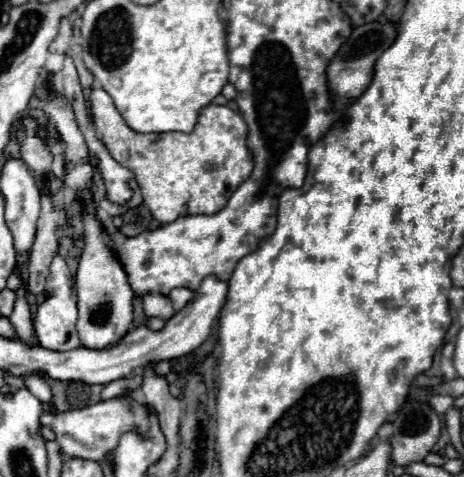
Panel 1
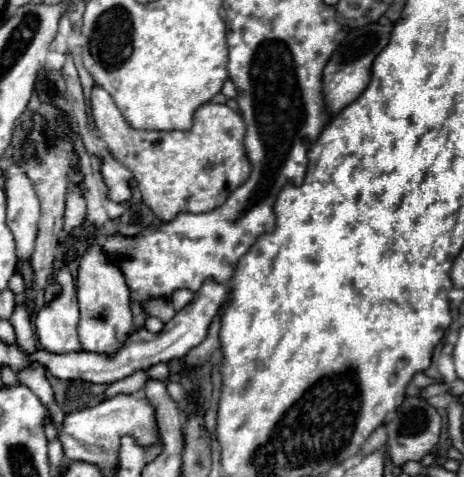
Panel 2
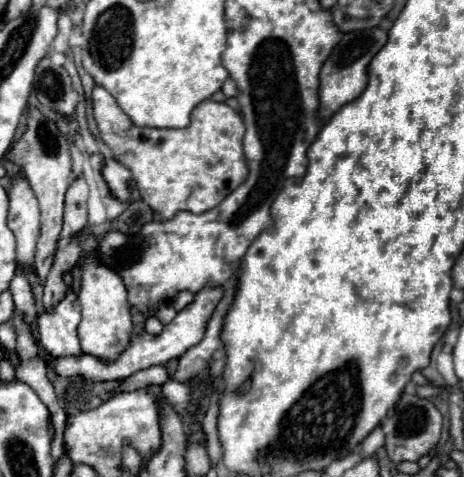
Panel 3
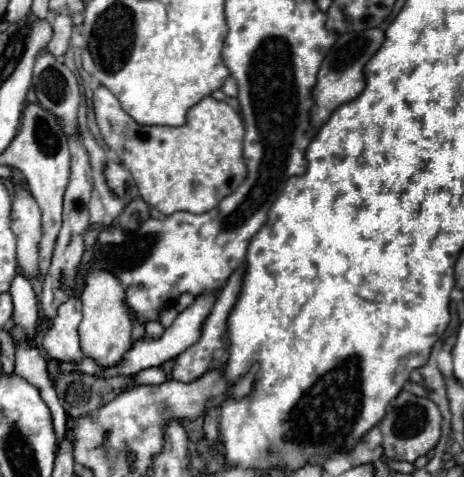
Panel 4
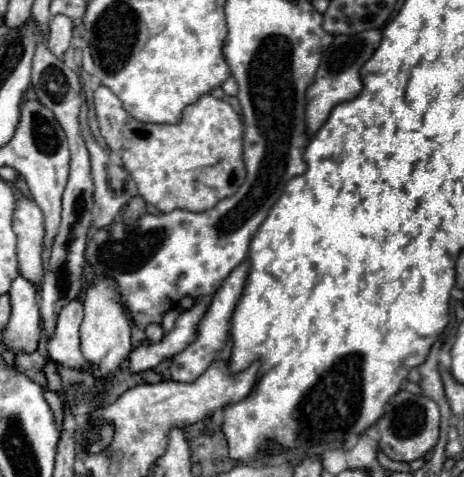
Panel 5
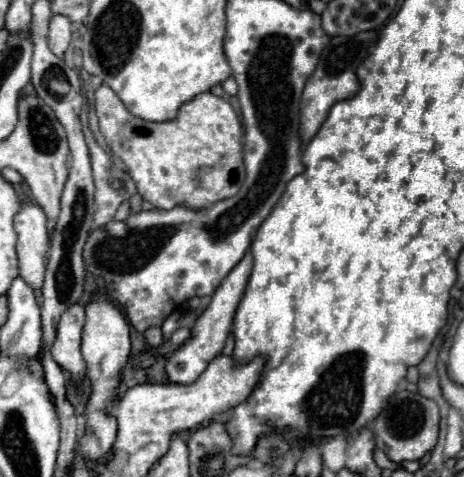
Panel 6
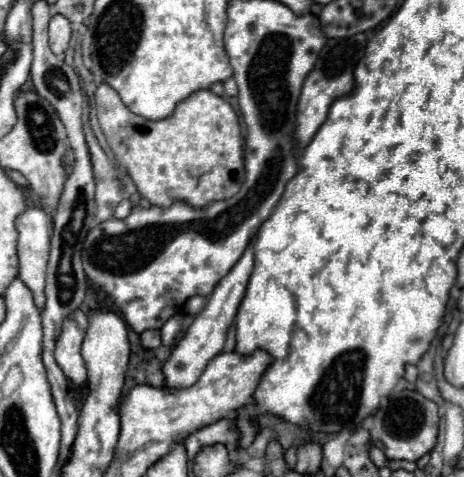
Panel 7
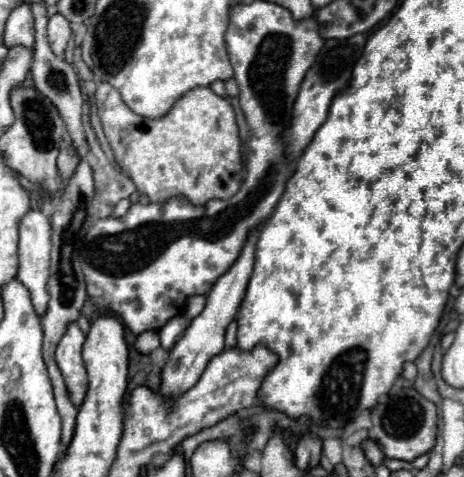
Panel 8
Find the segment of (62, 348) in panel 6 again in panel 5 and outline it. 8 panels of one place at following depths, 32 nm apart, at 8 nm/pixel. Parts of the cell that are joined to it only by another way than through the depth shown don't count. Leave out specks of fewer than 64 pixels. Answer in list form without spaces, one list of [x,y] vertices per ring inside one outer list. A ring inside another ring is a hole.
[[[78,300],[64,306],[58,316],[54,336],[46,342],[48,356],[64,368],[84,370],[86,360],[80,352],[80,324],[84,318],[84,308]]]

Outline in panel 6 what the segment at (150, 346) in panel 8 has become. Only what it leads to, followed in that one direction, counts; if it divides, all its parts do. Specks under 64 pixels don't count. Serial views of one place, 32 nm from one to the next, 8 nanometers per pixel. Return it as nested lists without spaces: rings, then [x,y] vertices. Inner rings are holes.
[[[148,328],[148,330],[144,332],[144,340],[146,340],[148,346],[158,348],[158,346],[162,344],[162,330],[160,330],[160,328]]]

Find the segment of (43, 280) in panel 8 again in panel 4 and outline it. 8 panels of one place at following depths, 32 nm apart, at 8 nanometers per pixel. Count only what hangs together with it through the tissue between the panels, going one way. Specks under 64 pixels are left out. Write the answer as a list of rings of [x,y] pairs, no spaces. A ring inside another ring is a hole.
[[[16,188],[12,204],[12,232],[18,238],[18,266],[26,278],[40,278],[38,244],[42,238],[42,212],[24,188]]]

